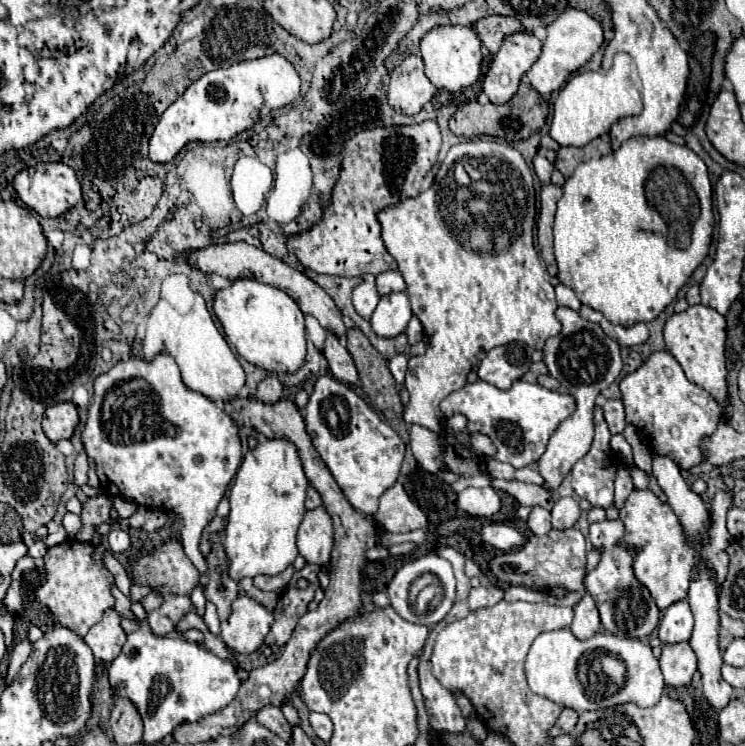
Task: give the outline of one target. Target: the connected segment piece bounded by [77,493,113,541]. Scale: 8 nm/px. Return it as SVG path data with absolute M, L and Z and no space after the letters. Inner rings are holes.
M99 495L95 499L89 499L85 505L83 505L83 511L81 511L81 517L83 517L83 529L81 533L77 535L77 539L81 541L91 541L91 535L95 531L95 527L99 527L101 523L107 523L111 521L109 517L109 511L111 511L111 497L109 495Z

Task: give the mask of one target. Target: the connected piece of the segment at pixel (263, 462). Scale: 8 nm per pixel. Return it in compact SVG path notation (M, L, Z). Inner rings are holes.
M261 439L255 449L249 449L243 457L243 463L235 475L229 503L231 513L227 519L227 539L225 539L225 551L229 555L231 567L229 575L231 579L239 581L243 577L255 577L255 575L277 575L289 565L293 565L297 557L297 529L305 515L305 497L307 497L309 481L303 473L299 453L295 445L287 439Z

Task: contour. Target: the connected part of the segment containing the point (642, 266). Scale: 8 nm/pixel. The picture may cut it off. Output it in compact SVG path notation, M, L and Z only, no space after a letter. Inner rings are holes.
M631 137L631 141L625 141L613 153L581 163L567 179L563 185L563 197L557 203L553 235L555 259L559 265L557 279L571 287L583 305L601 311L613 325L653 321L677 297L679 289L707 257L713 235L713 203L707 167L689 147L669 143L665 137Z

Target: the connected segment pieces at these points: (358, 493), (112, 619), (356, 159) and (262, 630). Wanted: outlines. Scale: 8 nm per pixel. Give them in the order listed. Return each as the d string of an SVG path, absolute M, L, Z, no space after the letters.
M323 375L305 407L307 433L319 457L339 483L355 511L363 515L377 513L379 497L397 481L401 461L405 455L403 439L379 419L379 415L347 385Z
M115 609L105 611L103 619L89 629L89 633L83 637L83 641L91 647L95 661L111 663L125 641L125 631L121 629L121 617Z
M423 121L419 125L411 127L385 127L385 129L367 129L357 133L345 143L345 149L341 153L343 169L339 175L339 181L333 189L331 203L327 205L323 219L309 229L307 233L293 235L287 241L289 251L297 255L297 259L325 275L339 275L339 277L361 277L361 275L379 275L389 269L397 269L397 261L389 255L389 251L383 245L381 239L381 225L379 225L379 211L387 209L391 205L397 205L399 201L405 201L407 197L417 197L421 191L421 181L431 171L431 167L437 161L437 153L441 147L441 131L435 121Z
M239 593L231 617L221 623L221 639L235 653L253 653L263 645L271 623L273 613L269 609Z

